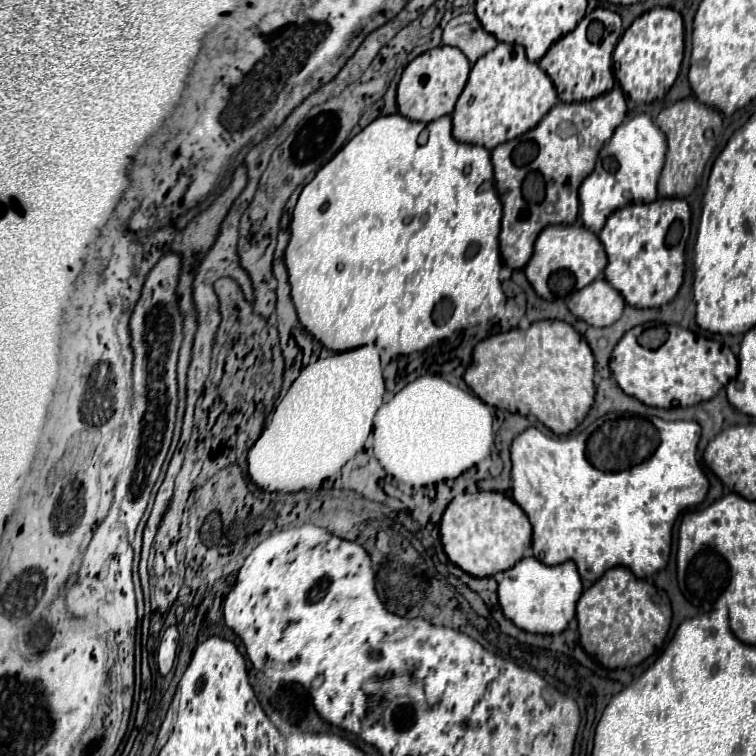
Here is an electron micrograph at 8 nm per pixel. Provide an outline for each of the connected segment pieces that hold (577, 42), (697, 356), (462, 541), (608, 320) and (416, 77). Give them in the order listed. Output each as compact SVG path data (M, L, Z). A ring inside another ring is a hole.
M596 8L580 20L580 24L564 38L556 40L548 54L540 60L540 68L552 78L558 98L562 102L584 102L606 94L614 86L612 50L622 36L622 20L616 12ZM590 34L590 38L588 38Z
M642 325L628 330L624 338L616 344L610 370L616 378L616 384L636 400L646 406L670 408L672 400L680 402L680 406L694 406L704 400L710 400L720 388L724 388L738 374L738 360L732 350L716 340L698 336L680 326L666 326L668 338L656 348L648 350L638 344L638 336L643 332Z
M474 492L456 496L444 510L440 540L446 556L464 572L484 578L510 570L532 542L532 524L524 510L500 492Z
M600 274L600 278L596 278L584 290L572 294L568 300L568 310L586 324L602 328L614 324L622 316L624 298Z
M438 46L420 54L402 72L396 92L398 112L416 122L432 122L438 120L440 116L450 114L454 110L458 96L466 86L468 74L470 74L470 62L458 48Z

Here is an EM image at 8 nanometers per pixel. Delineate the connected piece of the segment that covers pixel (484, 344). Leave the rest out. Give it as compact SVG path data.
M540 320L526 332L514 328L480 340L464 372L464 382L482 402L508 412L528 410L558 436L572 432L586 418L596 392L592 378L594 356L588 342L562 320Z

